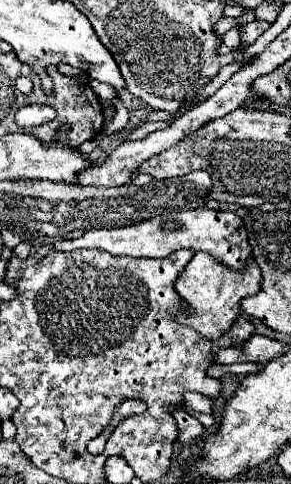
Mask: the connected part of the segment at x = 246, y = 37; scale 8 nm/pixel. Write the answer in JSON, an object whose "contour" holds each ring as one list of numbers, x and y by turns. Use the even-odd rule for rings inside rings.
{"contour":[[253,21,253,23,247,23,239,29,239,37,241,37,241,45,243,47,249,47,251,43,255,43,255,39,265,33,269,29,269,23,265,21]]}

